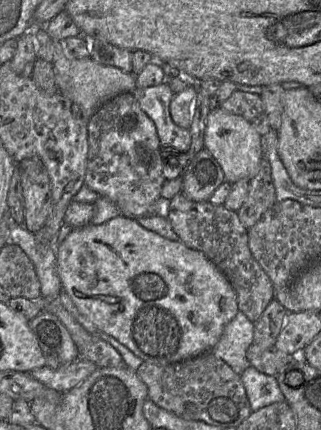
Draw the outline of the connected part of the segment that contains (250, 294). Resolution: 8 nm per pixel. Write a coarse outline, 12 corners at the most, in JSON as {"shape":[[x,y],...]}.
{"shape":[[171,198],[167,219],[201,251],[257,322],[274,287],[250,251],[237,212]]}

